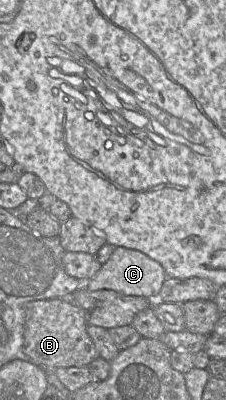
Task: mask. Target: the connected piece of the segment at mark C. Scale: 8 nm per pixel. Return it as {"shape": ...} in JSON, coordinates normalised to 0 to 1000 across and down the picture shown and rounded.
{"shape":[[[509,618],[500,633],[442,675],[389,703],[394,728],[500,725],[544,738],[633,740],[681,755],[739,688],[721,668],[637,633],[553,618]]]}

